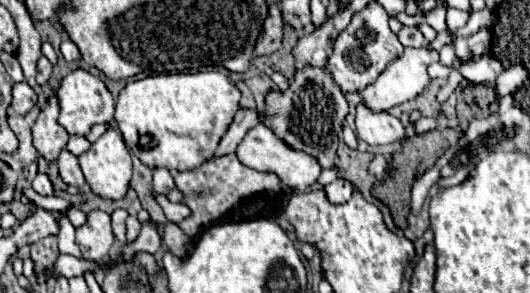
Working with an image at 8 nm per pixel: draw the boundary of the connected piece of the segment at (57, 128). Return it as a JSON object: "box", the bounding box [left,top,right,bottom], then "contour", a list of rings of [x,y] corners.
{"box":[33,92,69,160],"contour":[[[57,92],[49,94],[41,104],[39,116],[33,124],[33,146],[45,160],[57,160],[59,152],[65,148],[69,134],[61,124],[57,124],[59,116],[59,100]]]}

